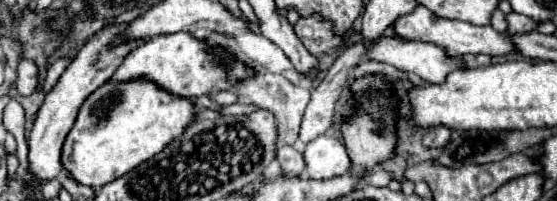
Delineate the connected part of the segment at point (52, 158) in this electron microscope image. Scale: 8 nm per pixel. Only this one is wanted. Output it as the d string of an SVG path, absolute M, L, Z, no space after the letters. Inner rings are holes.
M106 23L100 31L96 31L78 51L78 55L74 57L74 61L68 65L68 69L62 73L62 77L58 79L56 87L46 95L34 127L30 131L30 171L34 175L36 181L48 181L58 177L58 173L62 171L62 161L60 161L60 153L62 153L62 143L68 135L68 131L72 129L78 109L84 103L84 99L96 91L104 81L108 81L114 75L114 69L118 69L118 65L122 63L122 57L126 57L126 53L130 53L132 49L136 49L138 45L144 45L146 41L134 41L134 45L114 45L114 49L106 49L106 41L114 41L114 37L118 37L118 33L122 33L122 29L126 29L126 25L130 23Z

